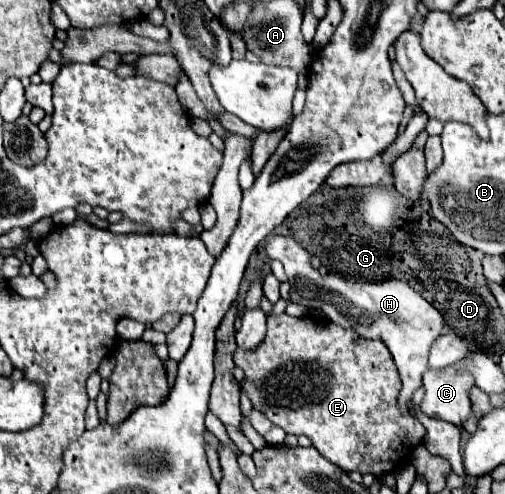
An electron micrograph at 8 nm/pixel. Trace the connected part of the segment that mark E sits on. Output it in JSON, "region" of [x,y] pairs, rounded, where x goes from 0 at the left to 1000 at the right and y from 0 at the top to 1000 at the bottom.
{"region":[[[570,636],[535,640],[519,696],[503,709],[471,704],[463,713],[463,737],[487,757],[475,785],[491,798],[507,830],[523,834],[531,850],[562,866],[566,879],[610,883],[642,927],[685,955],[705,951],[749,968],[780,955],[808,927],[808,915],[836,895],[844,874],[820,842],[796,842],[784,822],[796,773],[768,704],[752,688],[725,688],[701,668],[681,668],[657,652],[610,640],[582,644]]]}

